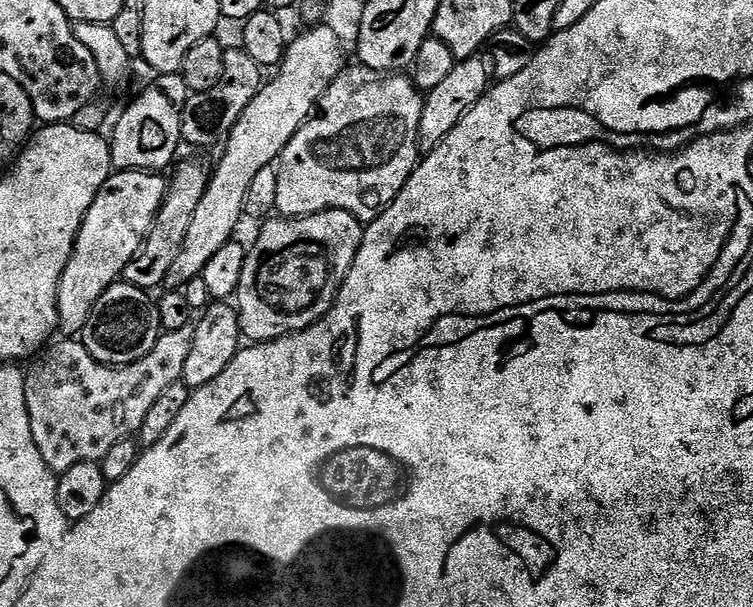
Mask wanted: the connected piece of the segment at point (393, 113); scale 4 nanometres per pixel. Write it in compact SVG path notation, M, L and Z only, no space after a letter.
M388 74L373 84L351 88L341 78L333 80L308 121L290 138L275 165L278 174L276 212L284 218L313 216L328 208L346 210L361 222L376 220L400 193L422 156L418 126L422 122L424 96L404 74Z

